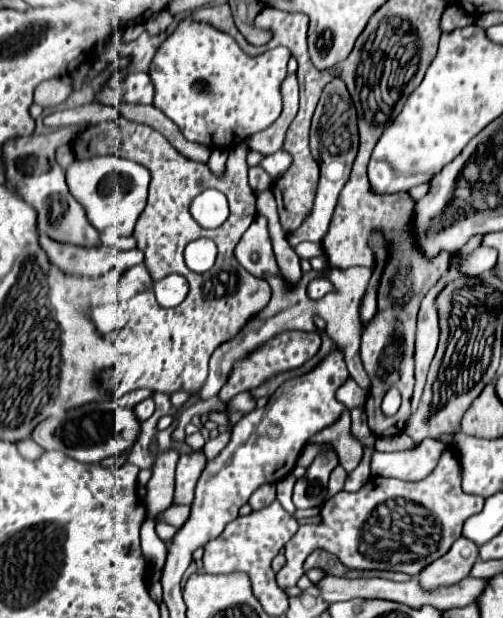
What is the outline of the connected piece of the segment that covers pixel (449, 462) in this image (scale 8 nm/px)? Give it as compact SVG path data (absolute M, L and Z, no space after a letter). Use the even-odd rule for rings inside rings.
M448 447L436 469L422 481L400 481L400 479L386 479L386 477L372 477L360 491L356 493L346 493L346 491L340 491L336 493L322 509L320 517L322 521L318 525L302 525L296 535L288 541L286 545L286 565L278 571L276 575L276 581L278 585L284 589L284 587L292 587L296 585L296 581L302 577L304 569L304 561L306 557L316 551L316 549L322 549L322 551L328 551L332 555L336 555L340 559L342 565L350 567L350 569L356 569L356 571L398 571L398 573L406 573L406 575L418 575L424 567L428 567L432 561L436 561L438 557L442 557L450 547L452 543L462 535L462 525L464 521L470 517L470 515L476 515L482 511L484 507L484 499L482 497L476 497L476 495L468 495L462 491L460 487L460 479L462 479L462 471L460 471L460 461L458 461L458 455L456 455L456 449L454 447ZM400 499L408 501L408 503L414 503L414 505L420 505L424 511L428 511L428 517L424 515L424 527L422 525L412 525L408 527L406 523L400 525L400 521L404 521L404 517L408 515L402 515L400 517Z

